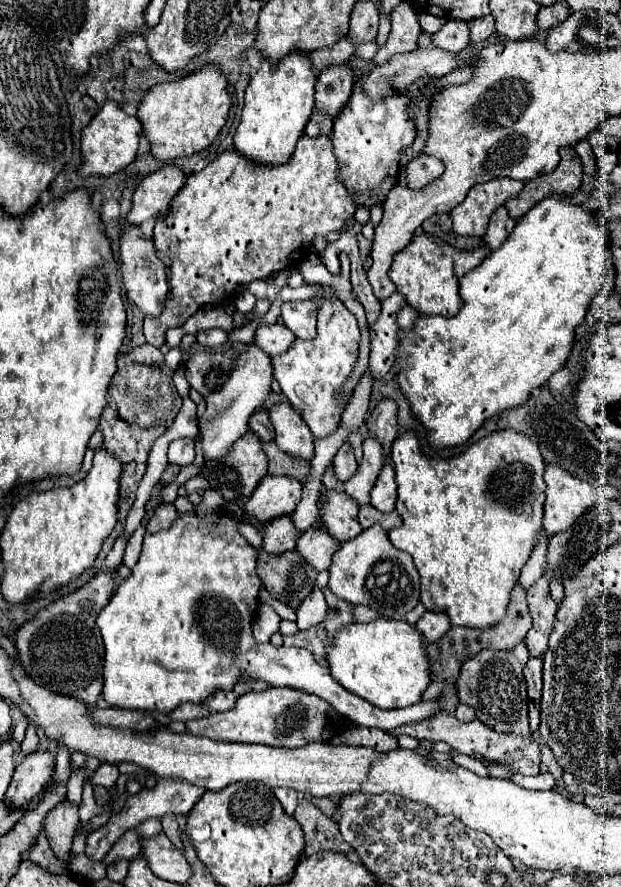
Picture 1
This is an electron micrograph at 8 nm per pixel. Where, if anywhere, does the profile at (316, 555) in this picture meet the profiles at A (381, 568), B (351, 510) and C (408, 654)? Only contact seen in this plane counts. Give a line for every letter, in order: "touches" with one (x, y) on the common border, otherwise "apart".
A: touches (332, 556)
B: touches (330, 535)
C: apart

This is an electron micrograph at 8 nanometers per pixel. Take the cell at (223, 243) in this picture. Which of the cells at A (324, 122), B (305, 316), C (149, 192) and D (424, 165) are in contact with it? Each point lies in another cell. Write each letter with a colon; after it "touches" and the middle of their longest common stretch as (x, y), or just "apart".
A: touches (315, 137)
B: apart
C: touches (172, 198)
D: apart

